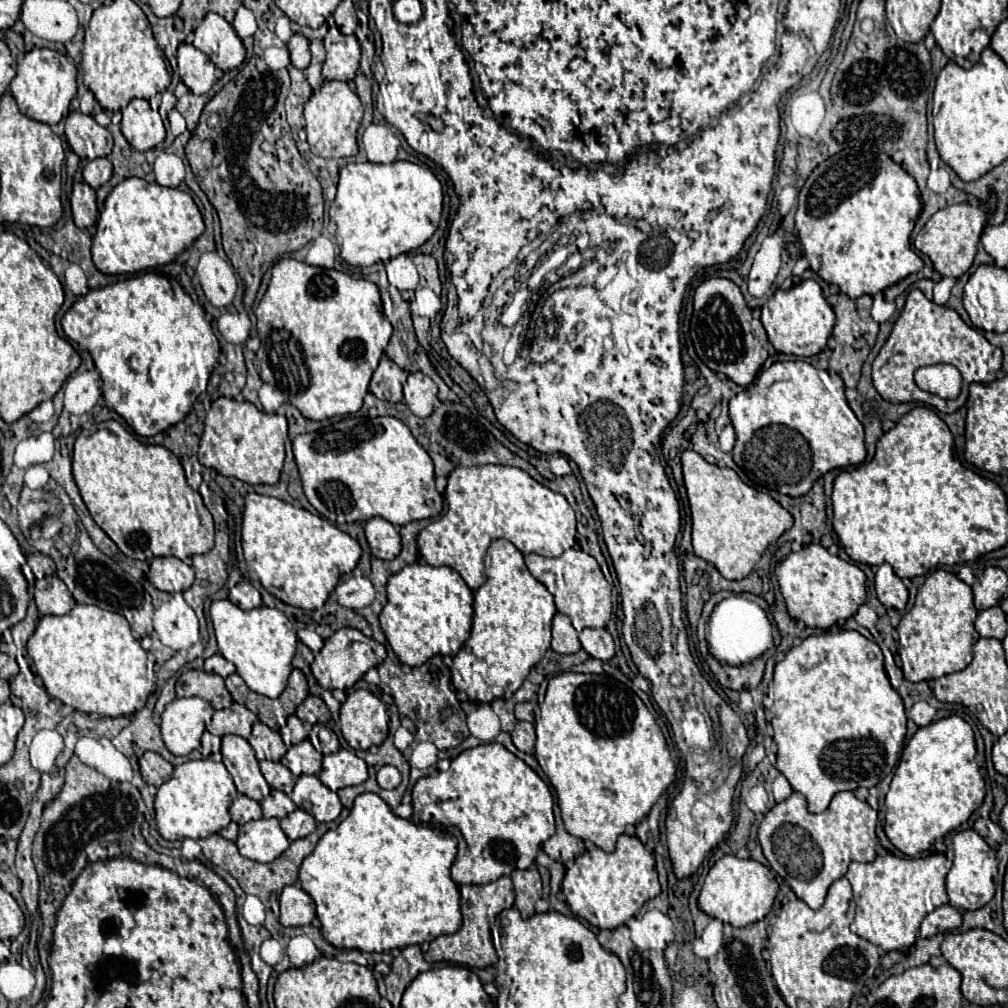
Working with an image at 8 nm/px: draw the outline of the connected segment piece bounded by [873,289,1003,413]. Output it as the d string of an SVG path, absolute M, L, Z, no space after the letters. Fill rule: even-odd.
M913 289L907 297L901 317L893 325L887 343L873 361L873 385L879 391L879 395L891 403L915 401L931 405L943 413L953 413L967 401L967 387L971 383L995 381L995 375L1001 369L1001 357L1003 357L1001 349L993 347L983 337L983 333L969 327L955 309L937 305L929 301L919 289ZM935 363L951 363L963 375L963 391L955 401L941 399L933 393L925 393L915 385L913 373L923 365L935 365Z

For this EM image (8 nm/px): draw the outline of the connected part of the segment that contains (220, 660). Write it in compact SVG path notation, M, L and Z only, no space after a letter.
M217 653L217 655L209 657L209 659L205 659L205 671L207 673L217 673L221 677L227 677L227 675L235 673L235 665L229 663L221 653Z

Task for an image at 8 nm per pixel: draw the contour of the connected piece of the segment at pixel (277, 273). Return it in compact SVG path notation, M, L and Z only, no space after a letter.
M279 259L273 265L267 293L255 309L257 335L261 339L261 347L257 351L261 379L281 389L289 403L295 405L303 417L313 421L359 411L363 397L369 391L371 375L393 331L391 323L383 317L381 311L383 303L375 283L353 279L351 275L337 269L311 267L297 259Z

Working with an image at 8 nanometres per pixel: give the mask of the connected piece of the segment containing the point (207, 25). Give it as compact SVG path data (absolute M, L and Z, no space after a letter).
M207 13L203 23L195 29L193 45L221 71L231 71L245 59L245 47L239 35L235 35L235 29L217 13Z

